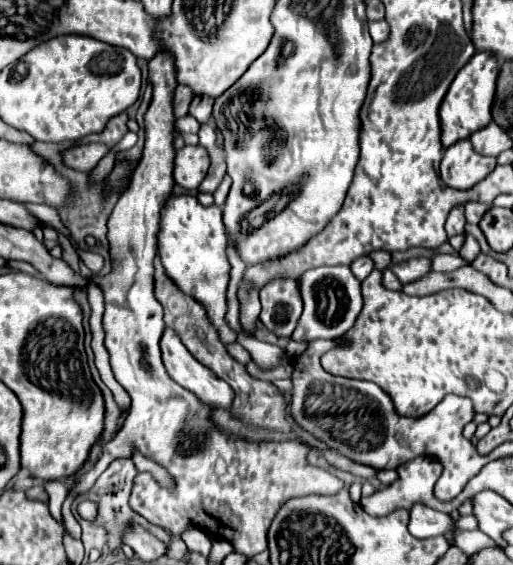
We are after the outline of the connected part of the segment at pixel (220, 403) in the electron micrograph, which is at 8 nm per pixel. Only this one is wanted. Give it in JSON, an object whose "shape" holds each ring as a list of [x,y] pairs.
{"shape":[[[170,327],[164,329],[160,349],[162,349],[162,361],[168,369],[168,375],[176,383],[182,383],[204,403],[210,403],[218,409],[232,405],[232,399],[234,399],[232,387],[226,385],[222,379],[218,379],[208,367],[198,363],[184,347],[184,343],[178,339],[178,333],[174,329]]]}

